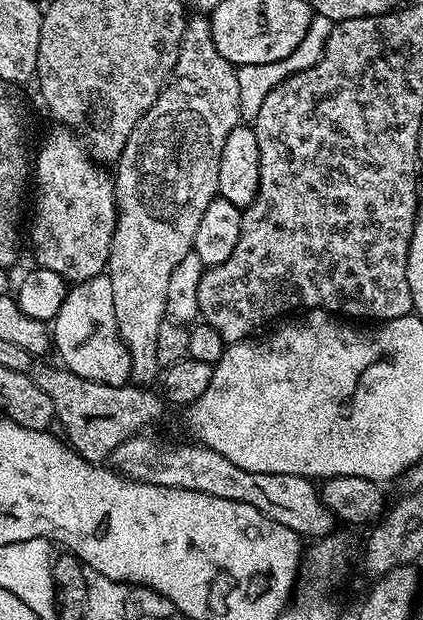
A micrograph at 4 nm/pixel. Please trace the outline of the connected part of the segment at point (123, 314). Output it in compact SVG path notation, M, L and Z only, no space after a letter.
M192 17L184 23L176 68L168 85L142 120L138 120L134 132L130 132L130 140L126 140L126 148L122 148L120 159L114 164L116 227L110 240L106 273L110 288L114 288L114 320L118 324L122 350L132 361L131 381L136 384L155 383L161 373L158 328L168 313L170 276L176 265L193 253L194 232L198 232L202 212L206 212L206 204L217 197L222 144L242 122L236 70L224 59L222 52L214 48L209 19Z

